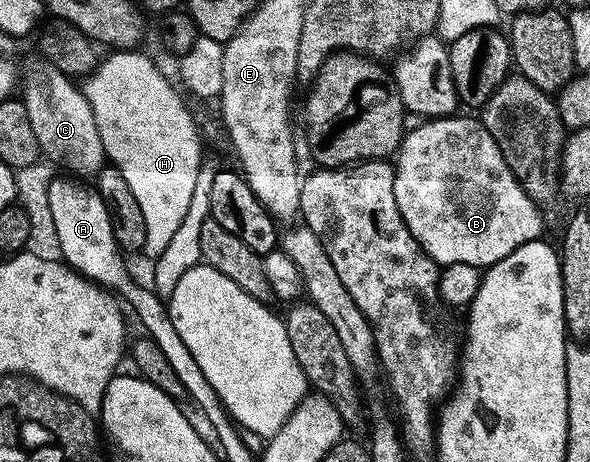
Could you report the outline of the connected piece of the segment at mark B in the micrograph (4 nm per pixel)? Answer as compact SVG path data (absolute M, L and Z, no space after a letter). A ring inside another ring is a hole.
M457 116L426 120L426 125L413 130L410 128L404 134L395 154L395 201L399 203L399 211L411 235L415 235L419 247L423 247L425 254L438 266L467 263L488 267L511 255L511 251L523 247L523 243L542 236L542 210L527 195L527 191L523 191L516 175L503 159L495 139L480 120Z

